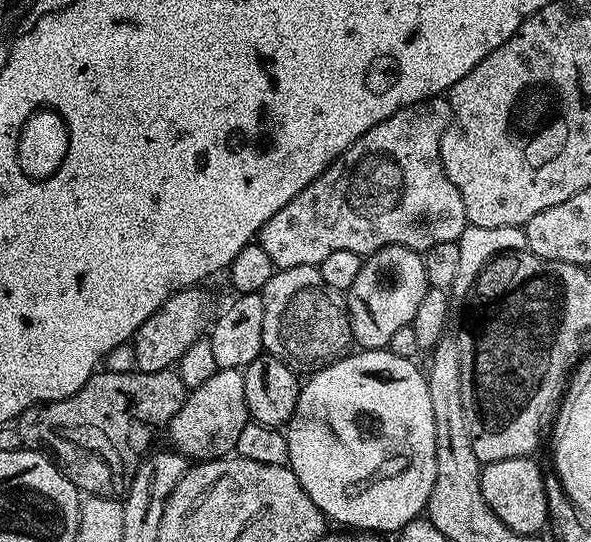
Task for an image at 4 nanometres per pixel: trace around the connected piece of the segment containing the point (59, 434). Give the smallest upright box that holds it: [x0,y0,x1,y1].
[17,369,184,498]

